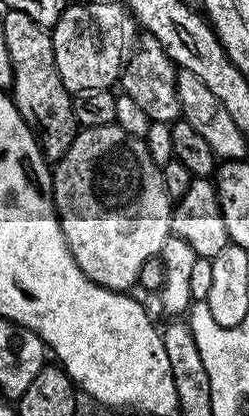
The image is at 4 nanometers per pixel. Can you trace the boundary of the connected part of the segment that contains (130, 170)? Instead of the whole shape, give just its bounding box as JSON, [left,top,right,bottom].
[52,123,172,291]

